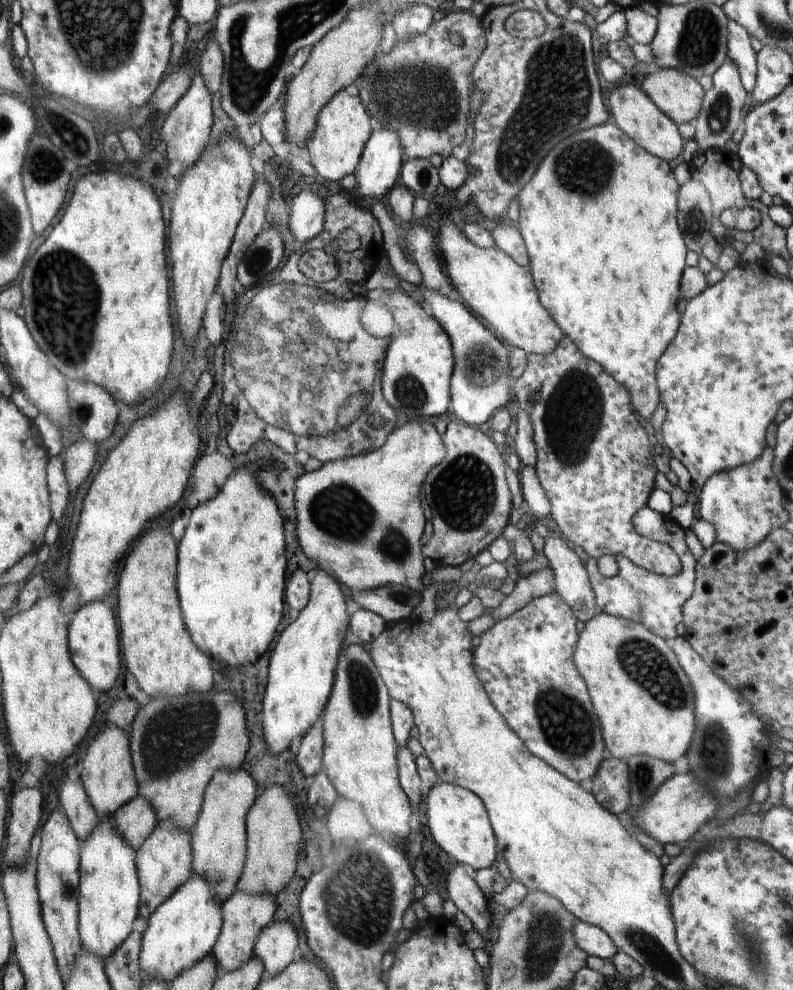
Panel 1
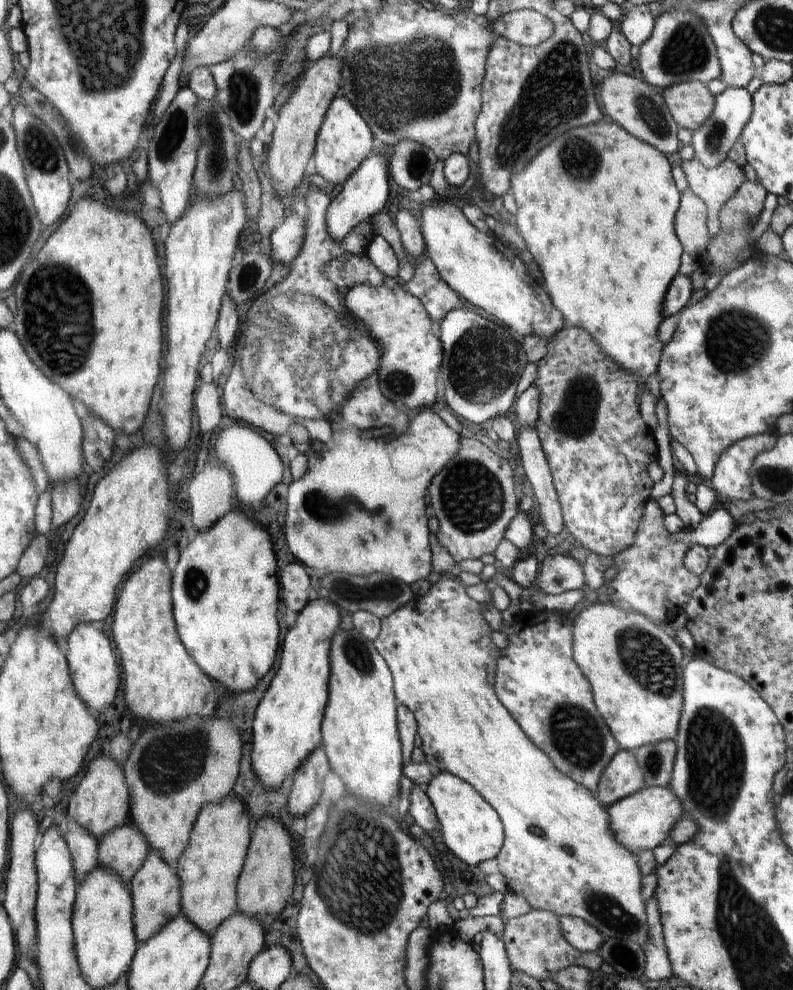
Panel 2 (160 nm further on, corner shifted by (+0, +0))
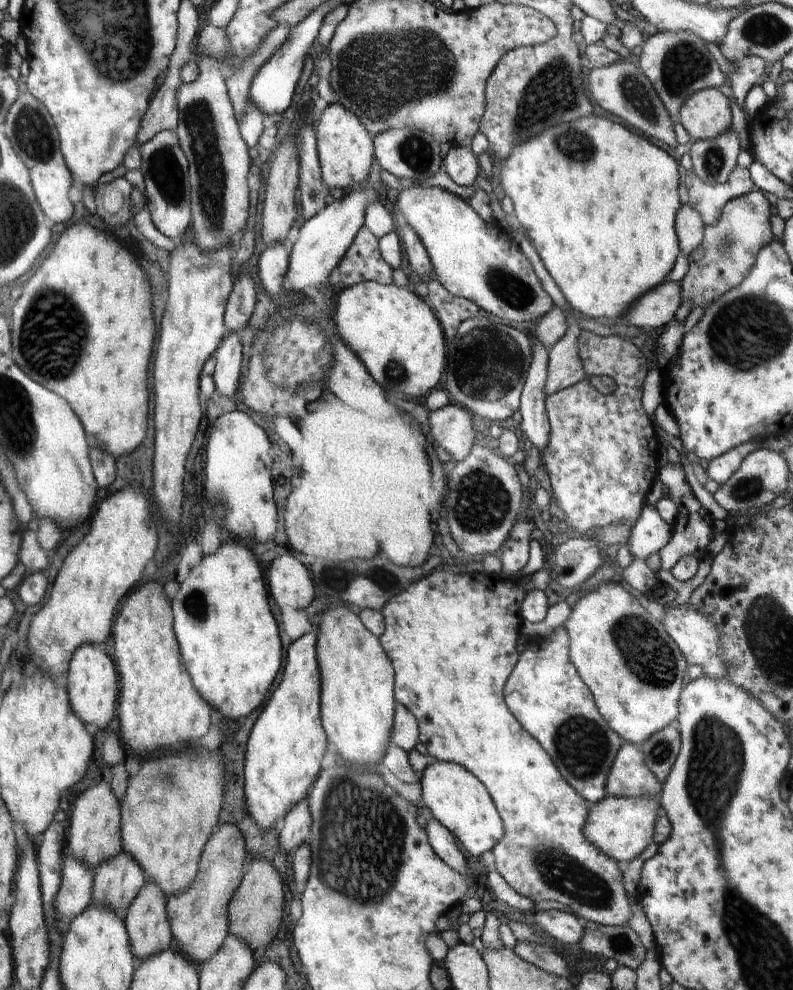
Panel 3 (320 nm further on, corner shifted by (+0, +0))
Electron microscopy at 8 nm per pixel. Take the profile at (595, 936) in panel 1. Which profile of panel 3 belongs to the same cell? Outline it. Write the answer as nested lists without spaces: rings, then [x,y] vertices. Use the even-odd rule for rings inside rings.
[[[558,909],[536,910],[534,913],[536,926],[555,941],[577,947],[583,928],[576,915]]]

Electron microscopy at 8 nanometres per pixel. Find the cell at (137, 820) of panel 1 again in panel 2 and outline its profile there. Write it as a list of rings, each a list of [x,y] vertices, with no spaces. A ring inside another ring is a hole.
[[[126,822],[98,840],[98,854],[99,864],[116,872],[129,888],[150,854],[150,844],[134,822]]]

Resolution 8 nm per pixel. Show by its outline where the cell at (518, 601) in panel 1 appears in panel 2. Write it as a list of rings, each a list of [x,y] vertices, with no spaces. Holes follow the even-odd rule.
[[[569,553],[548,554],[539,568],[537,584],[546,594],[562,594],[586,586],[584,564]]]

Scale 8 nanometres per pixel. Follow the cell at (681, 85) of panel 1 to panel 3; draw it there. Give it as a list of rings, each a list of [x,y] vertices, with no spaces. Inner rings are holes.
[[[702,88],[684,100],[678,122],[692,140],[716,138],[731,128],[729,99],[718,89]]]

